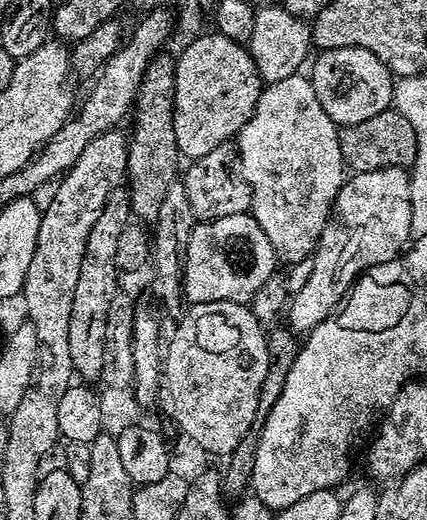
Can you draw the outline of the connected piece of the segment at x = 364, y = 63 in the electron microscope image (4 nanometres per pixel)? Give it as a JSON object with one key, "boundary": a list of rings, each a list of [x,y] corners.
{"boundary":[[[348,46],[334,50],[322,50],[312,59],[313,74],[311,81],[315,88],[315,96],[319,96],[319,104],[323,104],[323,112],[331,116],[338,127],[360,124],[371,116],[379,116],[379,112],[390,109],[393,104],[393,83],[395,75],[375,56],[375,52],[367,52],[367,48]]]}

